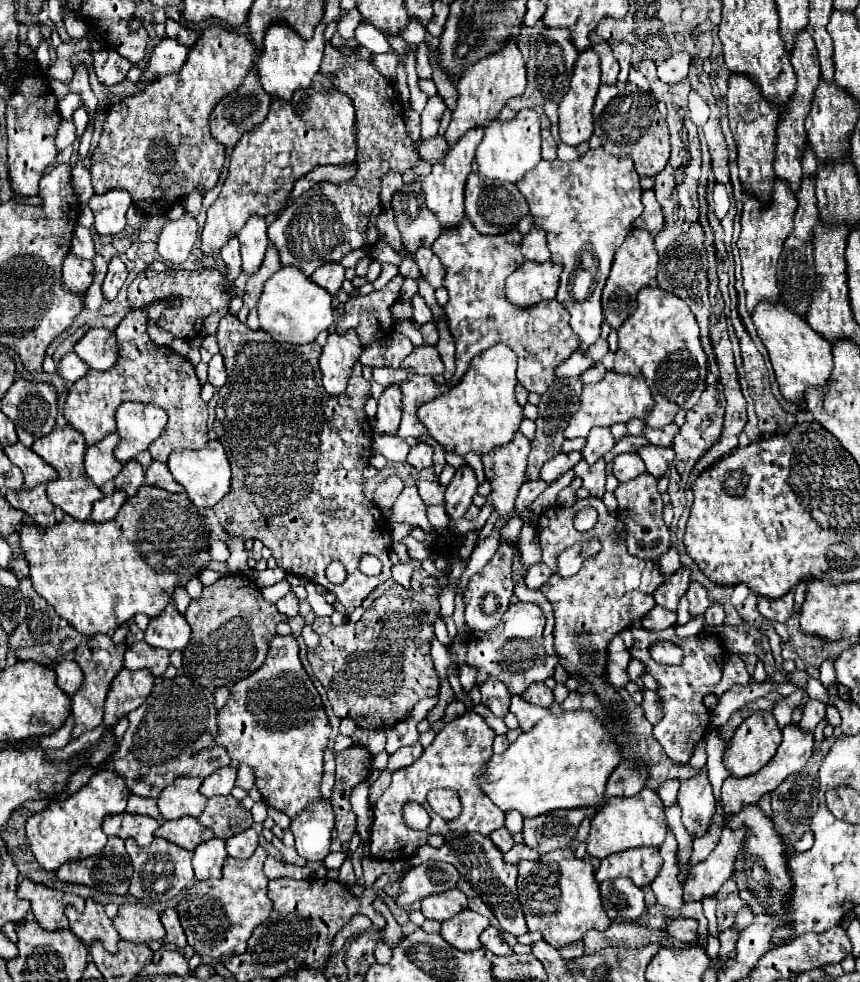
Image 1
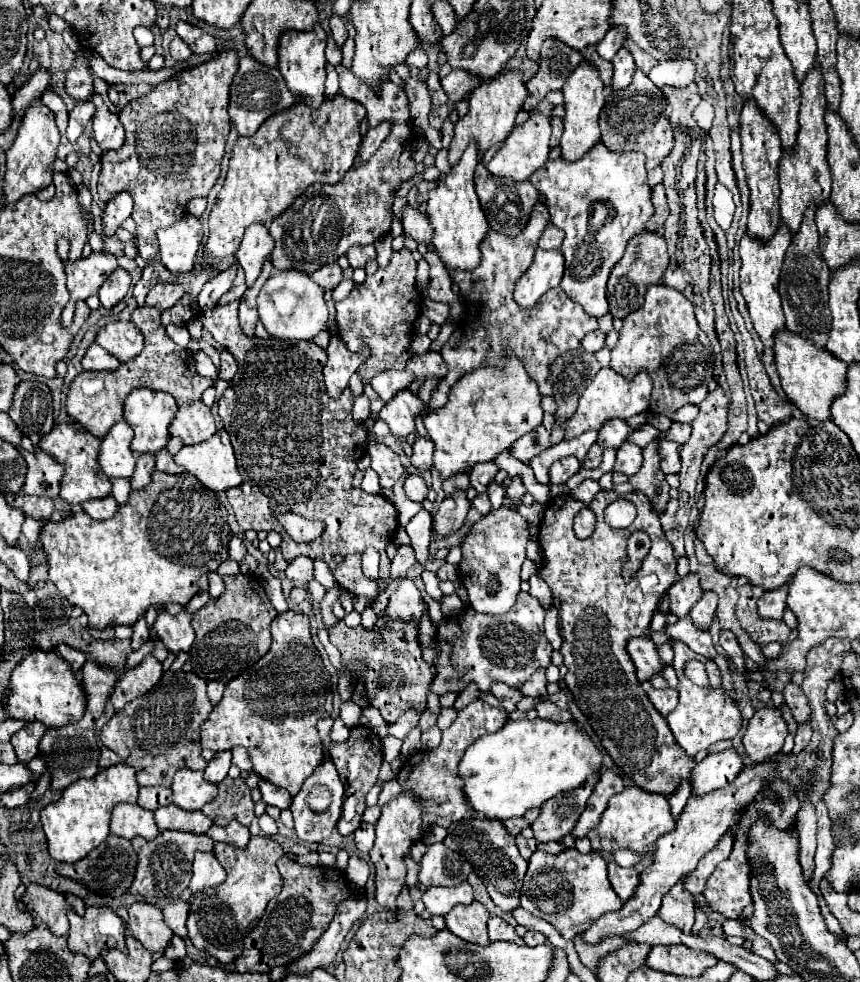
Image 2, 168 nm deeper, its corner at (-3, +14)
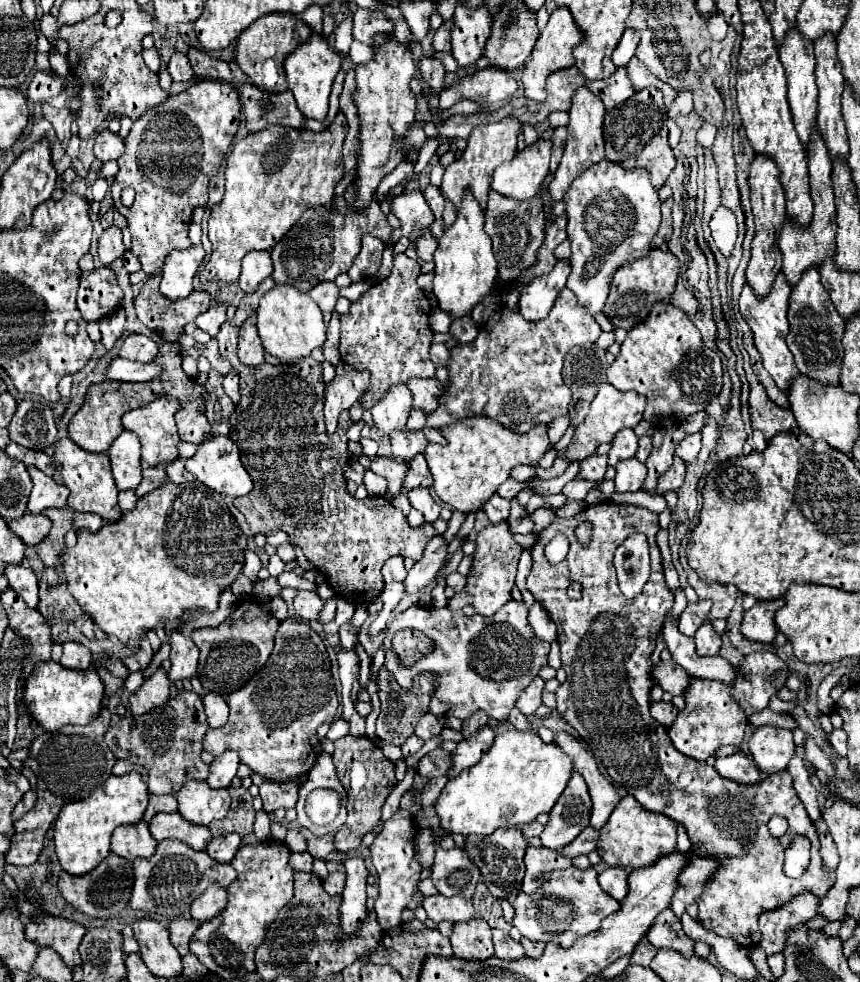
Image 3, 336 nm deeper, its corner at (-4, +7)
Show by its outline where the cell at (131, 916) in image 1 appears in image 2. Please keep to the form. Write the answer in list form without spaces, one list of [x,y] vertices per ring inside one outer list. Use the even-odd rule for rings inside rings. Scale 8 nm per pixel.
[[[134,902],[128,908],[128,930],[144,948],[152,952],[164,952],[172,938],[172,930],[164,924],[162,910],[148,902]]]

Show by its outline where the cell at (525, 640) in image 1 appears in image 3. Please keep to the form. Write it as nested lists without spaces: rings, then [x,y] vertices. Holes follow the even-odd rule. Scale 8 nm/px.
[[[511,599],[493,617],[467,617],[463,611],[451,611],[447,607],[435,609],[413,605],[393,617],[385,631],[383,649],[385,669],[404,690],[412,688],[417,669],[429,667],[429,671],[439,673],[441,679],[429,703],[429,713],[435,717],[453,715],[465,721],[475,711],[485,711],[497,721],[507,721],[521,691],[537,677],[539,669],[547,665],[549,643],[535,637],[533,627],[527,621],[525,603]],[[399,629],[419,629],[435,641],[435,649],[409,671],[399,665],[397,655],[391,651],[391,639]]]

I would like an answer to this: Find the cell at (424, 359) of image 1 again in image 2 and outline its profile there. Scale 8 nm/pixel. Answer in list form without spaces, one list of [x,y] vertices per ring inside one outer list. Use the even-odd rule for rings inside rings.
[[[428,350],[422,356],[412,356],[406,362],[406,370],[414,372],[416,378],[426,378],[426,376],[444,378],[446,376],[446,362],[442,360],[440,352]]]

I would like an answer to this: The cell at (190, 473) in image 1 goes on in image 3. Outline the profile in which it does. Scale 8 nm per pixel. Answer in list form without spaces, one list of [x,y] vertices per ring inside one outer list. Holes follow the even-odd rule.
[[[213,437],[207,443],[199,445],[199,451],[187,459],[187,471],[193,473],[203,485],[209,489],[227,495],[227,497],[243,497],[253,491],[253,479],[245,471],[239,455],[239,447],[229,439],[229,437]]]

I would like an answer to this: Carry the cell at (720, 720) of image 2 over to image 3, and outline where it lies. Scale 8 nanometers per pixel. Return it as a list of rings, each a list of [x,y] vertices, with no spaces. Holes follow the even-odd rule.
[[[691,679],[685,701],[687,701],[685,709],[679,713],[677,721],[669,729],[671,741],[677,751],[697,761],[707,761],[723,745],[741,745],[747,715],[743,713],[739,703],[731,699],[727,685],[711,679]]]

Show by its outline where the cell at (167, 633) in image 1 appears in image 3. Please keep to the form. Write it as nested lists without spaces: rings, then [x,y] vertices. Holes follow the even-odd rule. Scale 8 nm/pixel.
[[[171,631],[169,641],[171,641],[171,655],[169,655],[169,661],[171,661],[169,679],[171,679],[171,683],[195,677],[199,649],[191,641],[191,637],[187,637],[179,631]]]

